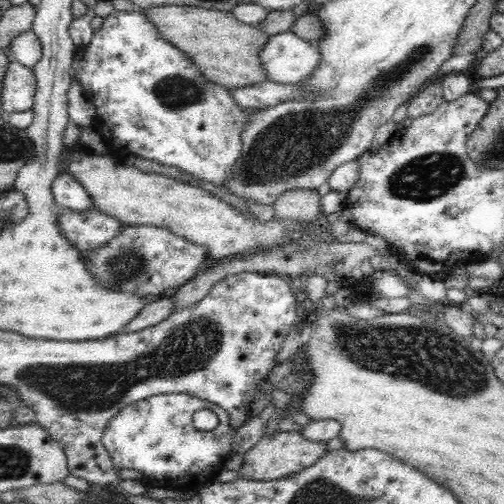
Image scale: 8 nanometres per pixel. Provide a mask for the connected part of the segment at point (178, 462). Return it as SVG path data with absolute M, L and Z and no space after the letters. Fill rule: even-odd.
M170 392L170 394L150 396L149 399L142 400L142 404L130 403L130 408L122 407L116 416L110 419L101 443L118 469L136 470L140 472L142 480L150 484L156 482L152 486L178 489L184 492L198 490L212 481L213 476L222 469L226 454L232 450L232 437L230 415L222 407L185 393ZM203 408L208 408L214 414L218 414L220 424L214 430L198 430L194 425L192 415Z

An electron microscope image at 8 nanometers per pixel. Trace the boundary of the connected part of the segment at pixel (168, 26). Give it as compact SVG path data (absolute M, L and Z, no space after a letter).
M166 5L142 10L150 25L162 40L184 52L189 61L207 81L226 89L248 87L264 82L268 75L260 63L260 50L268 42L269 35L258 27L246 25L232 17L228 11L200 7Z

